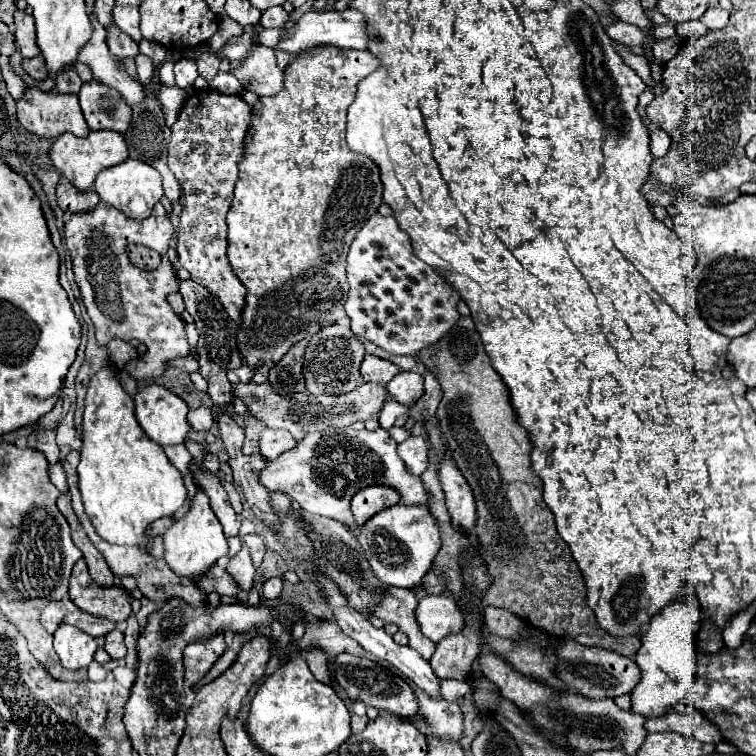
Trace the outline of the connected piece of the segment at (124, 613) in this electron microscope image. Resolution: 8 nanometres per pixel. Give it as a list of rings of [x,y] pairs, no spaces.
[[[86,560],[74,564],[70,578],[70,600],[84,612],[104,616],[114,622],[124,622],[130,616],[130,592],[120,586],[100,586],[90,578]]]

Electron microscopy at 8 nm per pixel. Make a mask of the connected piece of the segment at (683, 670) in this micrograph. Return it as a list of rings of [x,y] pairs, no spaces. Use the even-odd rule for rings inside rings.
[[[676,598],[668,608],[652,616],[642,638],[642,648],[636,654],[640,682],[632,690],[632,712],[656,718],[682,700],[696,678],[696,634],[700,630],[702,608],[696,598]]]

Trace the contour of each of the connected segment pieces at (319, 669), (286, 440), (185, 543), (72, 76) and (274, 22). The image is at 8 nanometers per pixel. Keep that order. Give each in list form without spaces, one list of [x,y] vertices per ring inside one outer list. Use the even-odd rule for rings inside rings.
[[[314,650],[314,652],[308,652],[304,658],[306,658],[306,662],[308,662],[310,670],[314,672],[314,676],[316,676],[320,682],[324,682],[324,684],[328,684],[328,686],[330,686],[328,658],[324,656],[324,652],[318,652],[318,650]]]
[[[266,428],[260,434],[260,454],[264,460],[274,460],[276,456],[280,456],[282,452],[290,450],[296,444],[296,440],[290,436],[290,432],[286,430],[272,430]]]
[[[198,490],[190,512],[174,522],[166,534],[164,534],[164,560],[168,562],[168,566],[180,576],[180,578],[190,578],[190,580],[200,580],[204,576],[208,576],[210,568],[218,562],[218,558],[228,554],[228,544],[226,544],[226,536],[220,528],[220,522],[216,520],[208,498]]]
[[[74,65],[60,70],[55,75],[56,89],[59,92],[77,94],[83,84],[79,75],[75,71]]]
[[[280,6],[280,8],[270,8],[268,12],[262,12],[260,24],[262,24],[264,28],[282,28],[288,20],[290,20],[288,12]]]

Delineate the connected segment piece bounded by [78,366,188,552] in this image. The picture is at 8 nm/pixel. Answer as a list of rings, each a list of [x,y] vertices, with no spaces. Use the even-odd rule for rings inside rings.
[[[112,366],[96,372],[90,380],[78,478],[84,508],[96,534],[110,544],[140,546],[144,552],[150,552],[152,546],[146,534],[150,524],[158,518],[172,516],[188,496],[182,472],[136,422],[134,400],[118,384],[116,368]]]

